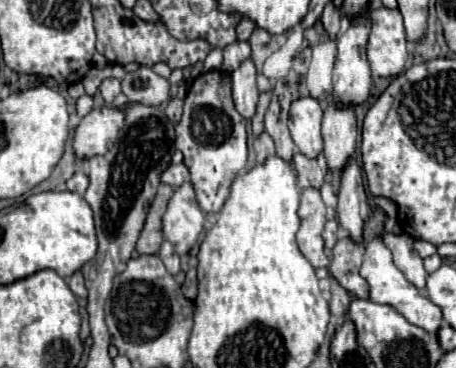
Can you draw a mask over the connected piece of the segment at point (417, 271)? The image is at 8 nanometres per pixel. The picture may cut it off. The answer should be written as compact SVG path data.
M383 231L381 233L383 237L383 243L387 245L387 249L393 253L393 261L395 265L405 273L405 277L417 287L417 289L425 289L425 279L427 279L427 273L423 269L423 259L419 257L419 253L415 251L413 247L413 239L407 237L407 233L389 233L389 231Z

